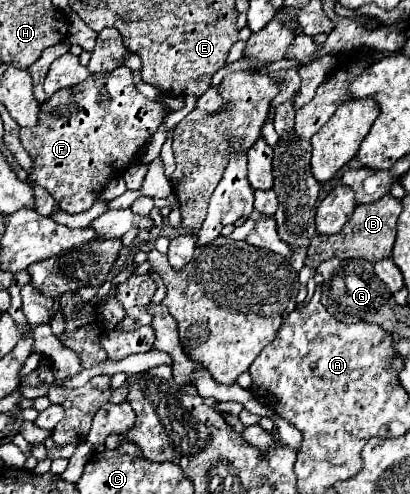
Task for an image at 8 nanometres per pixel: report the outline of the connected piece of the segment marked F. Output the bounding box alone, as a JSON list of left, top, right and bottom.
[19,65,163,213]

